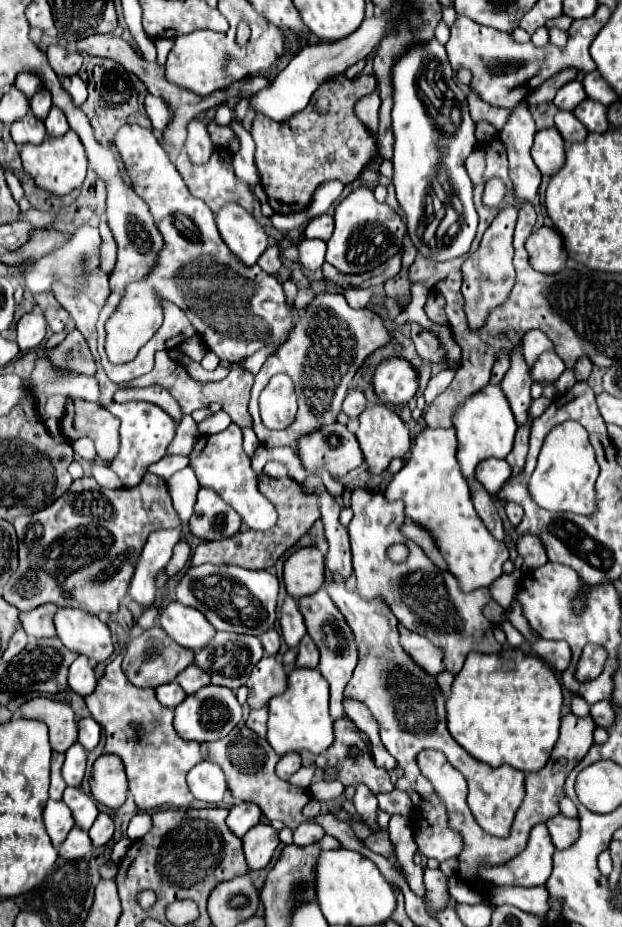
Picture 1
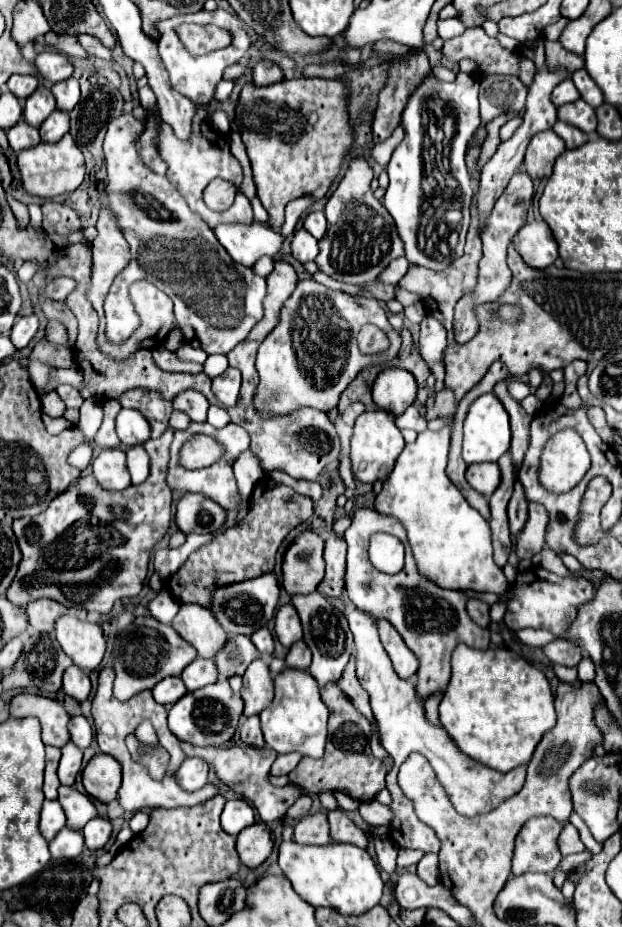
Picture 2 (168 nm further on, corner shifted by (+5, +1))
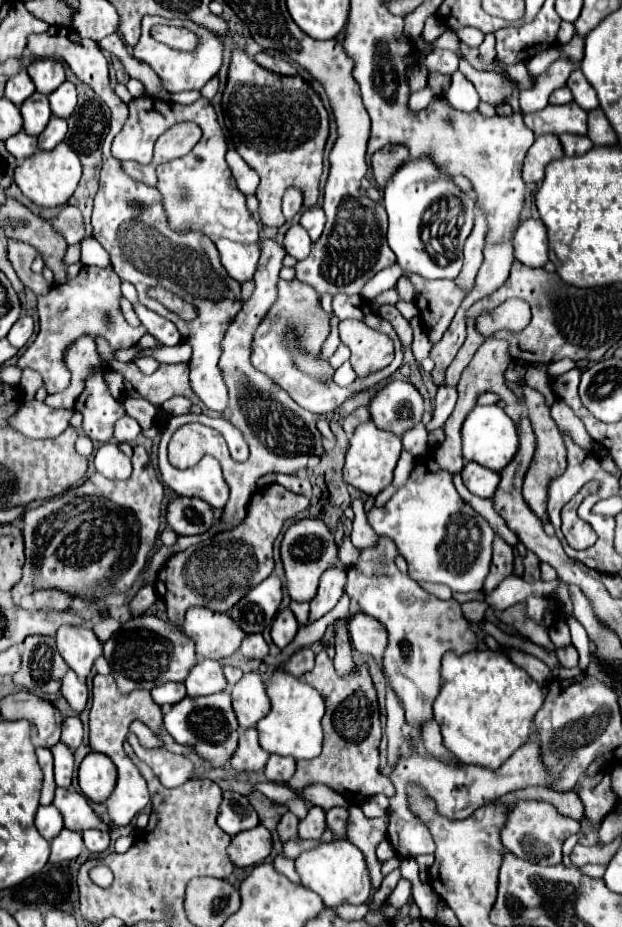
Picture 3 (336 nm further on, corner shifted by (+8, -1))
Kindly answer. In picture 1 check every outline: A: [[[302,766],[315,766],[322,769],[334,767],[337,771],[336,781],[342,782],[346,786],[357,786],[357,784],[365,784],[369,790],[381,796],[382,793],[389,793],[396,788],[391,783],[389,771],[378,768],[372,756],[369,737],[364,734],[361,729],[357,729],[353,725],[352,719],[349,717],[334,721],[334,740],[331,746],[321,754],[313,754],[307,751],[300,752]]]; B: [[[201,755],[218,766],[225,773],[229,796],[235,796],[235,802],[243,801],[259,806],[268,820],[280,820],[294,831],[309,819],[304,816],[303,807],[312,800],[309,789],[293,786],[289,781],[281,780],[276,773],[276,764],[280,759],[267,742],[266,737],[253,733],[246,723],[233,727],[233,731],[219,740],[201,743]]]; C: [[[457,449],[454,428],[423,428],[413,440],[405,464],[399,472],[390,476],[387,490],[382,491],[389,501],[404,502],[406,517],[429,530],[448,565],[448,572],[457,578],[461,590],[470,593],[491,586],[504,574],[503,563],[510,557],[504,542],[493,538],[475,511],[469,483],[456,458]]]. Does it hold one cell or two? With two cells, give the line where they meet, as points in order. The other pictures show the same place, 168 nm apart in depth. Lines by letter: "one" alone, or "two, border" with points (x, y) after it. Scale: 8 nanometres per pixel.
A: one
B: one
C: one

